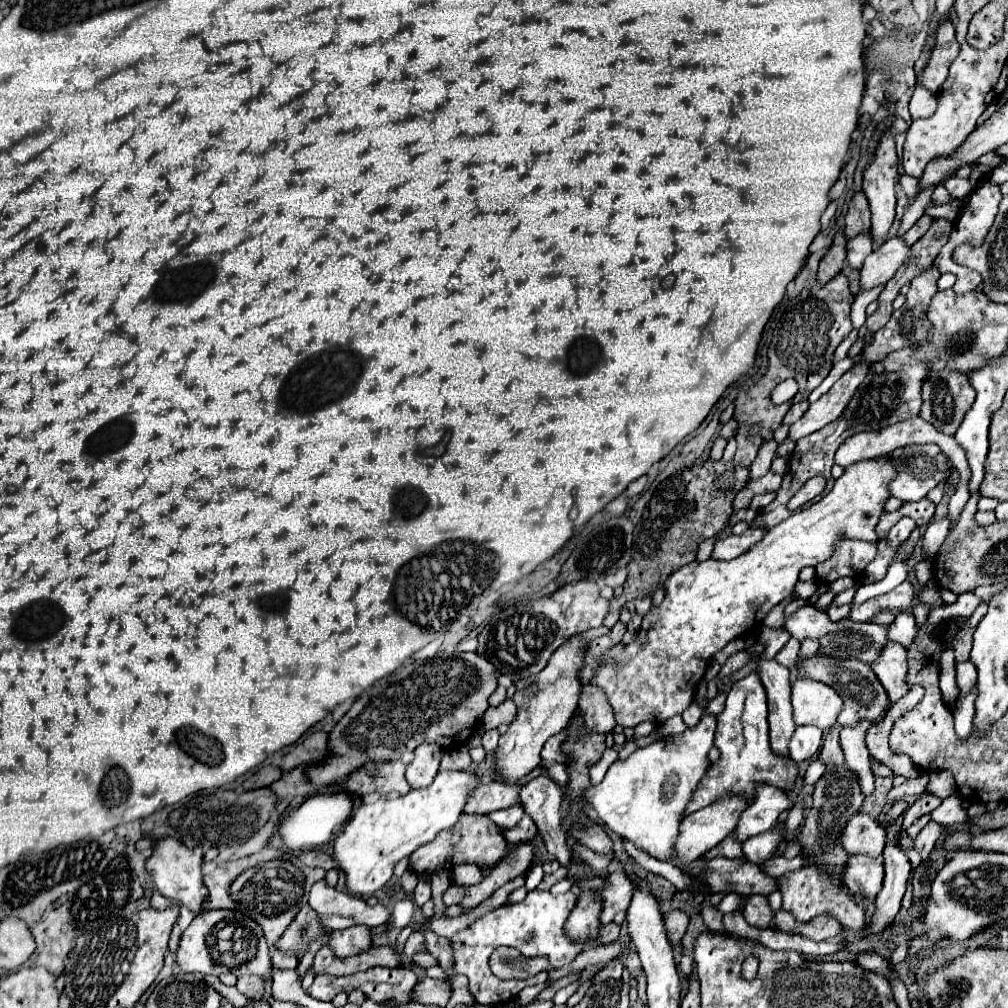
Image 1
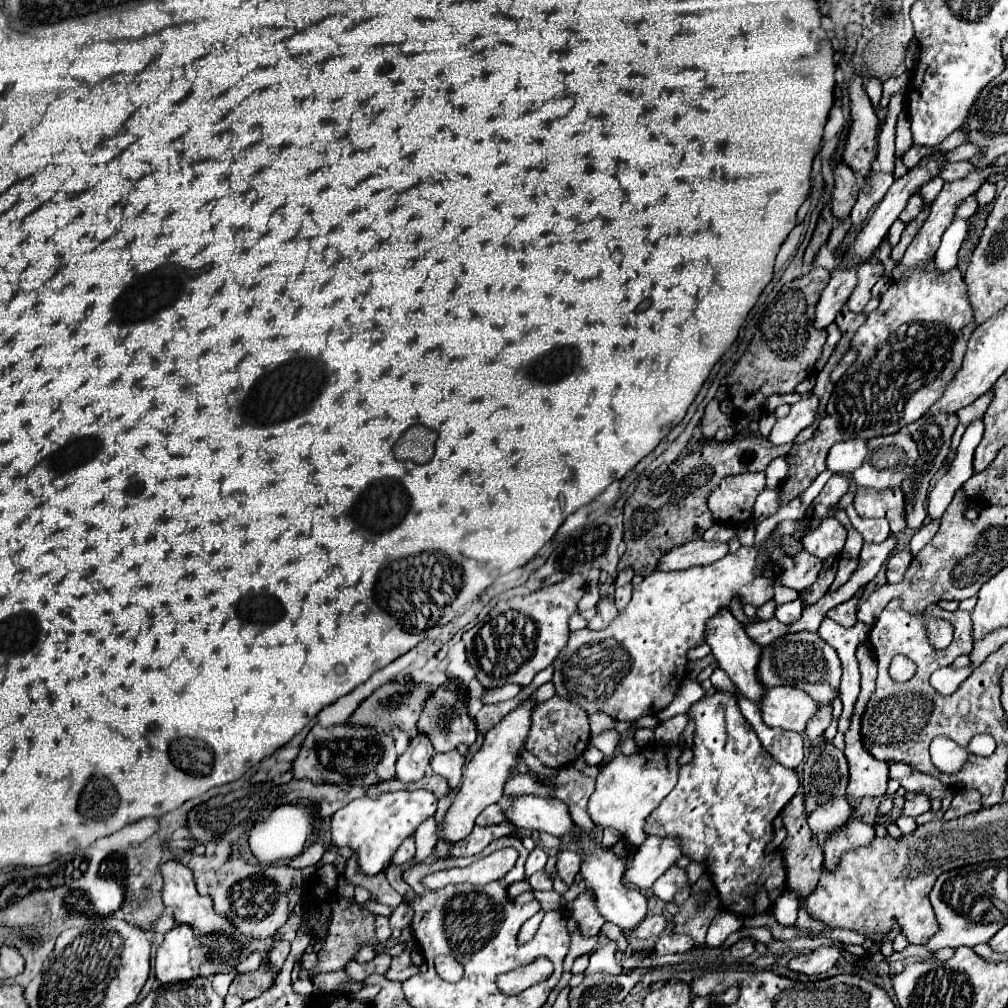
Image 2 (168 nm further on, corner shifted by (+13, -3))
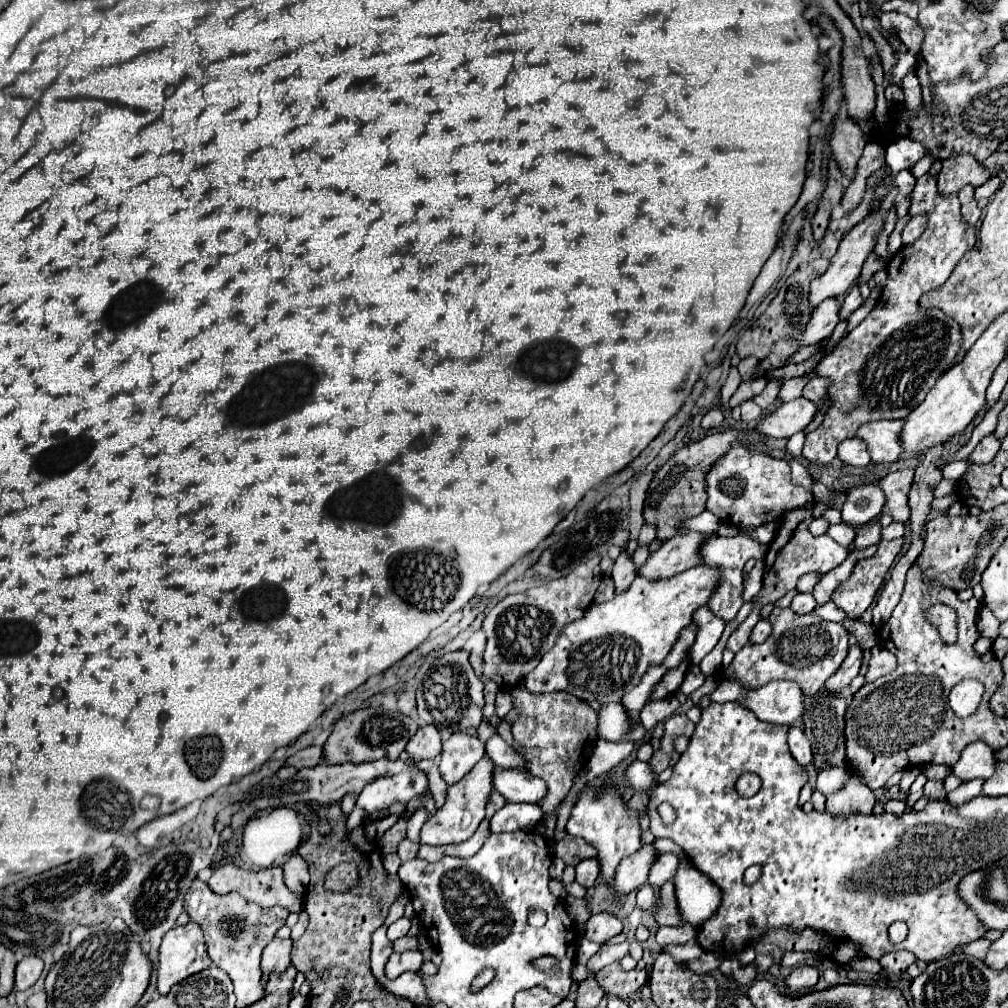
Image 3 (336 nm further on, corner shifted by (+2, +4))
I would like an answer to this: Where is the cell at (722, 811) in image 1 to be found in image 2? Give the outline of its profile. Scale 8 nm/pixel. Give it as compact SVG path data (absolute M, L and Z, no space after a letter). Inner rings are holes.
M650 835L644 841L644 845L636 849L632 863L624 871L624 881L646 891L680 857L682 857L682 847L680 847L678 837L654 837L654 835Z

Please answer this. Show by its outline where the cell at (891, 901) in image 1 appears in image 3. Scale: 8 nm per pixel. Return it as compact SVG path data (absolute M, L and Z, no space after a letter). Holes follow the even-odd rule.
M797 966L787 978L785 978L785 986L789 988L789 994L797 994L801 990L807 990L811 986L815 986L819 980L819 972L813 966Z

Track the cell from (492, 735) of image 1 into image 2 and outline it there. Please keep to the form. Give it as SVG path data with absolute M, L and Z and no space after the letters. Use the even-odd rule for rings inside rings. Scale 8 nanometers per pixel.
M442 687L426 701L418 727L426 731L434 749L440 753L452 751L460 743L470 747L478 735L476 723L466 713L464 703L458 701L454 691Z

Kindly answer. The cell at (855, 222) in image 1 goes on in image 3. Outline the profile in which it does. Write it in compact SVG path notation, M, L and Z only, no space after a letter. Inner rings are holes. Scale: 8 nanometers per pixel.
M835 114L831 148L833 148L833 156L835 156L837 164L845 172L847 180L851 180L855 174L857 160L861 158L863 148L865 148L863 128L857 122L853 122L851 118L843 120L843 118L839 118L839 114Z

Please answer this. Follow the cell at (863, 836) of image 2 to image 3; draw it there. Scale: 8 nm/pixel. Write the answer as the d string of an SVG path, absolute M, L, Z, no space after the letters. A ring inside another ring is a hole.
M851 776L841 790L837 790L835 794L831 794L827 798L827 810L833 814L839 814L839 812L871 814L875 800L877 798L875 798L873 790L869 786L865 786L861 780L857 780L855 776Z

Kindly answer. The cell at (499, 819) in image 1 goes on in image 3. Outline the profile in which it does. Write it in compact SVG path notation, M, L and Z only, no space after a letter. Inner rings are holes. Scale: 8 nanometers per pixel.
M493 790L491 792L491 796L489 796L489 800L487 800L487 806L485 806L485 810L487 810L487 818L491 818L497 810L501 810L505 806L505 798L497 792L497 790Z

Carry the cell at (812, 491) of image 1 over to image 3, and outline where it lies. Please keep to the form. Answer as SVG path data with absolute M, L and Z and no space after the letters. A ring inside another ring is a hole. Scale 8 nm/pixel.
M731 444L729 452L705 476L707 480L707 510L723 522L737 528L755 528L777 522L785 512L801 507L813 499L813 494L791 484L791 469L786 460L751 450L747 444Z

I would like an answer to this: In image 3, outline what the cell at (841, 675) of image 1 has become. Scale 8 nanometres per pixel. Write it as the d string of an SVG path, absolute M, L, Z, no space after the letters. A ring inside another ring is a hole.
M773 608L769 622L773 624L773 632L771 636L763 642L763 644L753 644L753 646L743 646L733 662L729 664L729 668L723 668L723 678L735 678L739 680L745 688L759 688L771 680L795 680L801 690L805 694L815 694L819 692L819 688L825 684L825 680L829 676L833 676L837 672L837 668L843 664L845 656L847 656L847 648L849 648L849 634L841 624L833 624L827 620L821 620L817 614L795 614L789 608Z

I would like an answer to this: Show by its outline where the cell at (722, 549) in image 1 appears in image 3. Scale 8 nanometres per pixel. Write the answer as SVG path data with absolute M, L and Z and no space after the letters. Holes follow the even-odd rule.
M703 532L673 536L671 540L663 542L659 550L649 554L647 562L639 568L639 574L645 576L647 580L659 580L659 578L671 578L679 572L685 572L701 564L701 556L697 552L707 536L709 534Z

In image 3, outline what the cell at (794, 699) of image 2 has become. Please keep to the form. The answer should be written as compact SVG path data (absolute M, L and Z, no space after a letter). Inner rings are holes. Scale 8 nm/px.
M773 680L761 688L749 690L737 700L759 720L769 724L791 724L803 714L803 692L789 680Z

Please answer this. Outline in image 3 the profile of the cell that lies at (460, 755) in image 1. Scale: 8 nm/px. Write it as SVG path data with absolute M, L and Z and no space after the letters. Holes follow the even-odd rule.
M455 732L443 742L441 776L451 786L457 784L485 756L485 744L477 736Z

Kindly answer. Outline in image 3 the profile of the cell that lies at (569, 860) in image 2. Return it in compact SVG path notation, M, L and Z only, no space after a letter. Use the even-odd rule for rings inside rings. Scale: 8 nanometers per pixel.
M593 858L583 860L583 862L579 862L575 868L577 868L577 882L579 882L583 888L595 886L595 882L597 882L597 878L599 878L599 872L601 872L597 860L593 860Z

